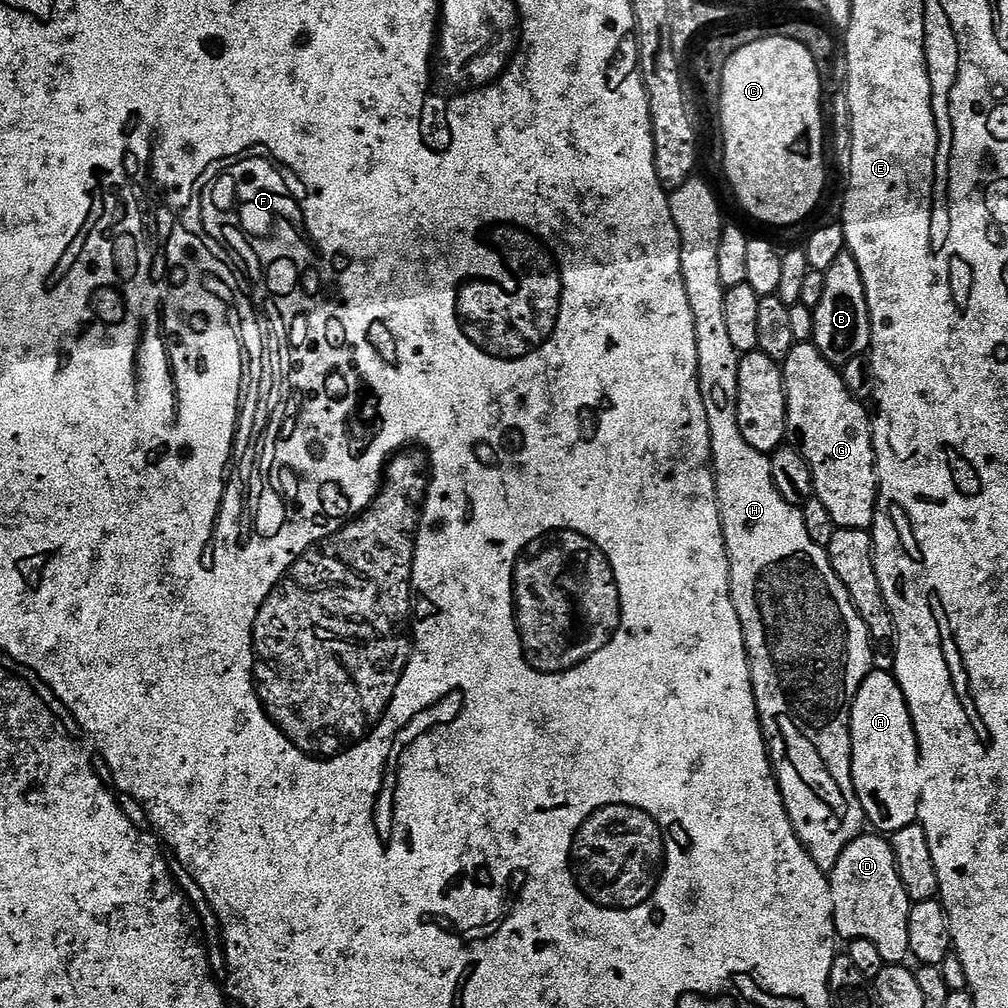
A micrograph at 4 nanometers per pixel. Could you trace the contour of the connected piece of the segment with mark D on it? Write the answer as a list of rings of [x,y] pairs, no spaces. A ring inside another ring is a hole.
[[[861,834],[856,836],[851,841],[849,841],[848,845],[844,847],[842,850],[840,857],[838,858],[836,864],[832,869],[830,869],[830,883],[832,885],[832,894],[835,897],[834,900],[834,919],[836,921],[836,930],[837,933],[841,937],[845,936],[845,941],[851,942],[854,940],[865,940],[866,942],[874,942],[874,946],[878,946],[878,954],[882,954],[882,958],[889,965],[896,966],[901,963],[900,960],[903,956],[907,957],[909,955],[908,950],[908,915],[910,914],[910,910],[913,906],[913,901],[908,899],[908,895],[906,894],[906,890],[902,886],[902,882],[900,881],[900,875],[896,870],[896,859],[892,854],[892,846],[891,843],[883,835],[880,834],[871,834],[872,836],[868,836],[869,834]]]

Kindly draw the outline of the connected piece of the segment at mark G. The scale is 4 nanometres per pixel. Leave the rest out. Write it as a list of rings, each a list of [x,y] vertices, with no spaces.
[[[811,342],[793,343],[788,351],[788,356],[782,361],[782,371],[784,374],[784,397],[786,398],[786,406],[788,407],[787,431],[796,435],[795,443],[802,449],[804,461],[807,462],[808,468],[812,472],[812,486],[814,489],[815,499],[822,502],[822,506],[826,506],[826,510],[830,514],[833,525],[837,529],[841,528],[863,528],[871,529],[872,520],[876,517],[876,493],[878,491],[878,473],[876,470],[876,454],[872,450],[872,425],[870,423],[870,412],[863,408],[854,397],[848,393],[848,388],[844,385],[844,380],[839,376],[837,369],[829,364],[827,360],[822,358],[820,351],[816,349],[815,344]]]

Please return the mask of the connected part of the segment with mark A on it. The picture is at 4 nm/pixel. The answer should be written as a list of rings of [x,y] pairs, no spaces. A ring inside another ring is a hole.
[[[869,671],[850,700],[848,733],[852,736],[852,790],[864,812],[864,819],[877,833],[891,834],[917,823],[920,814],[920,786],[922,769],[920,748],[916,745],[916,731],[900,683],[891,671]]]

